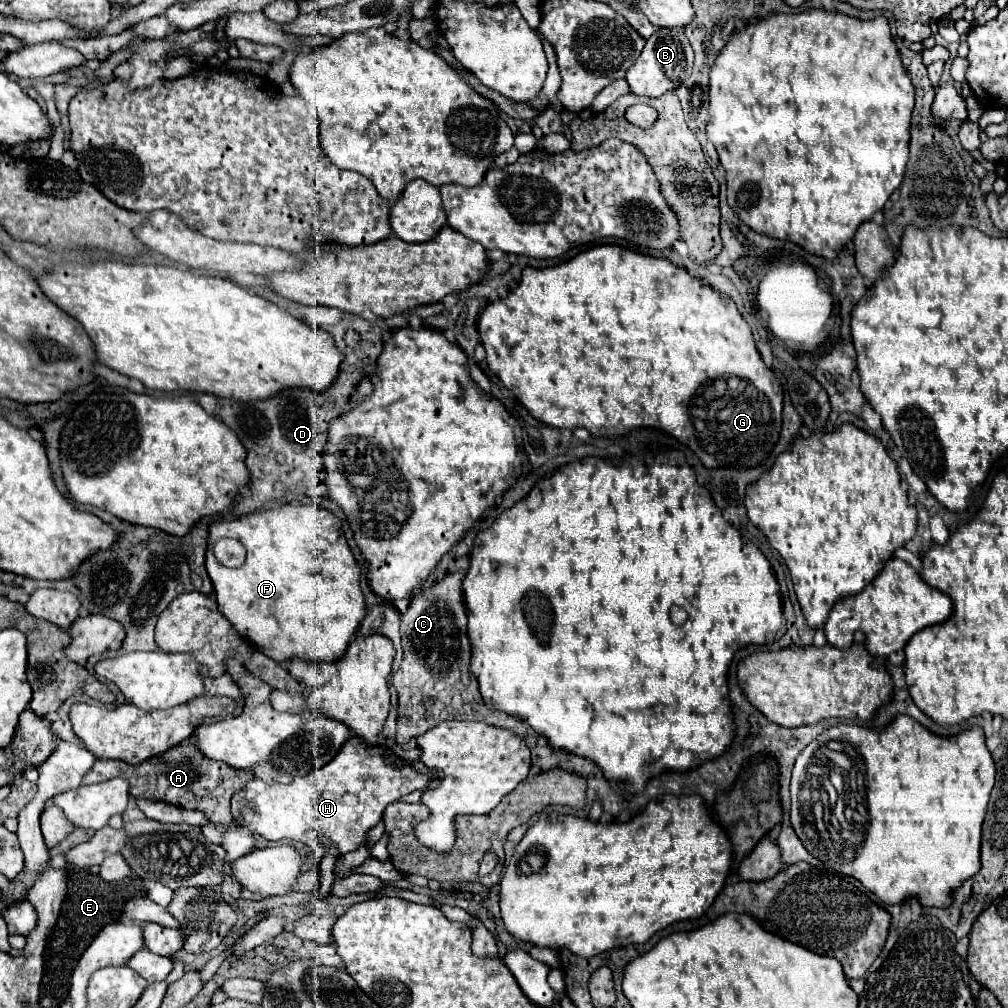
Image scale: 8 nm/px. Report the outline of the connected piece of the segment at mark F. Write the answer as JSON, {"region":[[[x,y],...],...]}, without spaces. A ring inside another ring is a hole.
{"region":[[[281,504],[261,508],[235,520],[221,520],[209,526],[207,540],[207,574],[213,582],[215,598],[221,612],[235,626],[235,630],[257,644],[269,658],[277,662],[291,660],[293,656],[309,660],[337,660],[345,654],[359,622],[365,616],[365,600],[359,590],[359,566],[341,534],[339,518],[317,506]],[[219,538],[237,538],[247,548],[247,560],[239,568],[227,568],[213,556],[213,544]]]}

